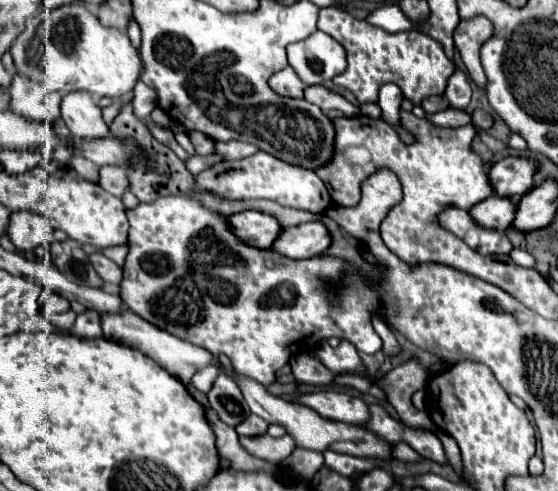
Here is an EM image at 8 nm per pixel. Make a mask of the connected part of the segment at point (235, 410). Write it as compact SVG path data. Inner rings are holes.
M219 375L207 393L209 405L217 411L219 419L231 427L237 427L245 417L249 417L249 405L245 403L239 385L229 375Z

